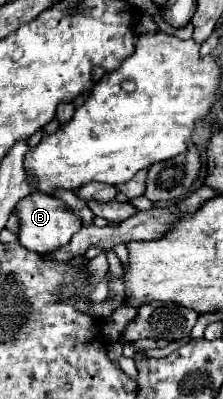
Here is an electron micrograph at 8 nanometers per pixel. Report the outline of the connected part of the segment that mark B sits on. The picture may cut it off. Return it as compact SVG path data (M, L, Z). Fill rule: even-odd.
M34 192L28 198L20 200L16 204L16 214L20 216L20 232L18 232L20 244L38 254L56 252L60 246L68 244L72 236L82 228L82 222L76 214L72 214L58 198L42 192Z

